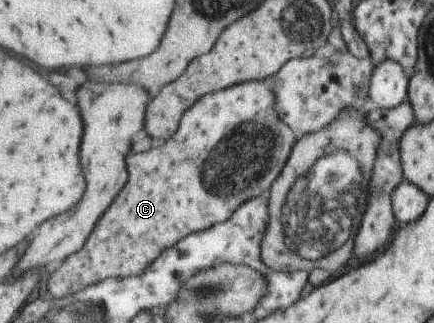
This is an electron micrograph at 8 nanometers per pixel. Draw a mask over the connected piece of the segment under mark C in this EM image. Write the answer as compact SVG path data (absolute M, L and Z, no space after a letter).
M270 80L244 82L224 91L206 94L185 113L178 133L170 141L158 149L130 155L130 181L126 183L126 189L122 189L122 193L116 197L110 213L98 221L94 237L90 237L84 248L68 256L52 273L48 281L50 293L65 298L108 278L141 276L164 249L174 247L190 233L201 232L228 221L242 204L268 194L273 183L281 176L298 140L295 131L277 112L276 101Z

